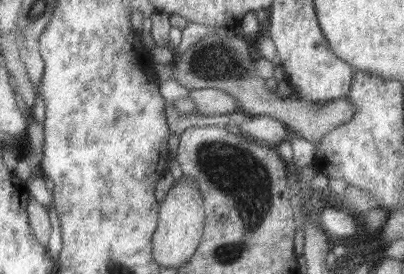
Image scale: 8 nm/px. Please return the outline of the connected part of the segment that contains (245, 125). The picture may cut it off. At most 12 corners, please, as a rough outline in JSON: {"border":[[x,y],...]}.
{"border":[[251,115],[232,127],[253,141],[278,146],[292,134],[280,120]]}

